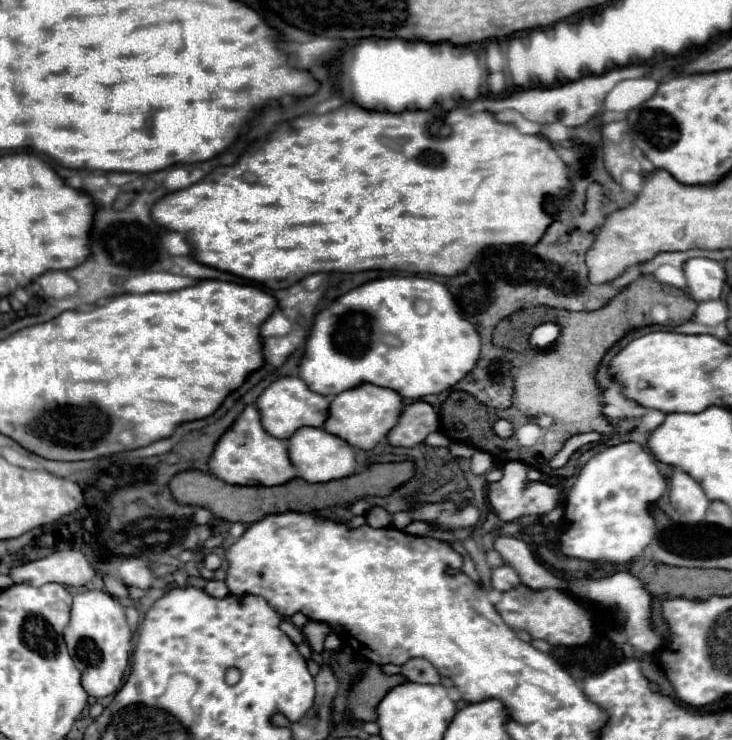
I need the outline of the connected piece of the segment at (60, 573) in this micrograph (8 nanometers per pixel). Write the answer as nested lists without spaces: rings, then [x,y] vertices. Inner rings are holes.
[[[60,550],[54,552],[52,556],[20,564],[12,568],[8,576],[16,584],[30,584],[30,586],[42,586],[48,582],[58,582],[64,586],[84,586],[94,576],[94,570],[82,552]]]

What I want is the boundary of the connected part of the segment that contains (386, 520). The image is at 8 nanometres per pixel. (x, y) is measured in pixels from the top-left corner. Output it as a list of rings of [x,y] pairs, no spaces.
[[[374,506],[374,508],[370,508],[370,512],[366,516],[366,522],[372,528],[386,528],[386,526],[390,526],[390,514],[384,508]]]

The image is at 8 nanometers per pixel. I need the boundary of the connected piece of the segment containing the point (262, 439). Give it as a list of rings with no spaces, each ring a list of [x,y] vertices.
[[[246,406],[234,424],[218,438],[208,460],[210,472],[226,484],[240,486],[278,486],[294,478],[296,470],[288,458],[288,442],[268,436],[260,426],[260,414],[254,406]]]

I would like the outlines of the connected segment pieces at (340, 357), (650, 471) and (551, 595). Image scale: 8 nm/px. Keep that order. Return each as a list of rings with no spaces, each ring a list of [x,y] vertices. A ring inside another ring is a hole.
[[[388,276],[346,292],[316,316],[304,360],[298,366],[298,376],[308,388],[324,396],[336,396],[362,382],[370,382],[390,388],[402,398],[418,400],[452,388],[474,368],[478,356],[480,336],[476,328],[460,316],[456,302],[444,284],[422,276]]]
[[[622,442],[594,454],[578,472],[574,486],[566,492],[564,530],[558,541],[559,553],[594,564],[630,564],[656,534],[650,504],[666,492],[654,456],[636,442]]]
[[[516,586],[516,588],[504,592],[500,602],[494,604],[494,608],[498,610],[500,616],[504,614],[504,622],[510,628],[526,630],[532,638],[546,640],[552,646],[580,646],[580,644],[586,644],[588,640],[592,640],[592,616],[590,616],[590,612],[584,610],[582,606],[578,606],[572,598],[568,598],[560,590],[540,590],[540,592],[534,592],[534,590],[526,588],[526,586]]]

